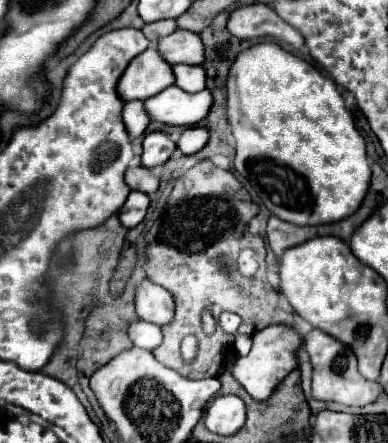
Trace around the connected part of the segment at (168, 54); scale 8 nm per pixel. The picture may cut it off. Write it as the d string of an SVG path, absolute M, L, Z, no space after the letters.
M176 30L172 36L158 40L158 52L164 60L174 64L202 64L204 62L204 44L198 34L188 30Z

